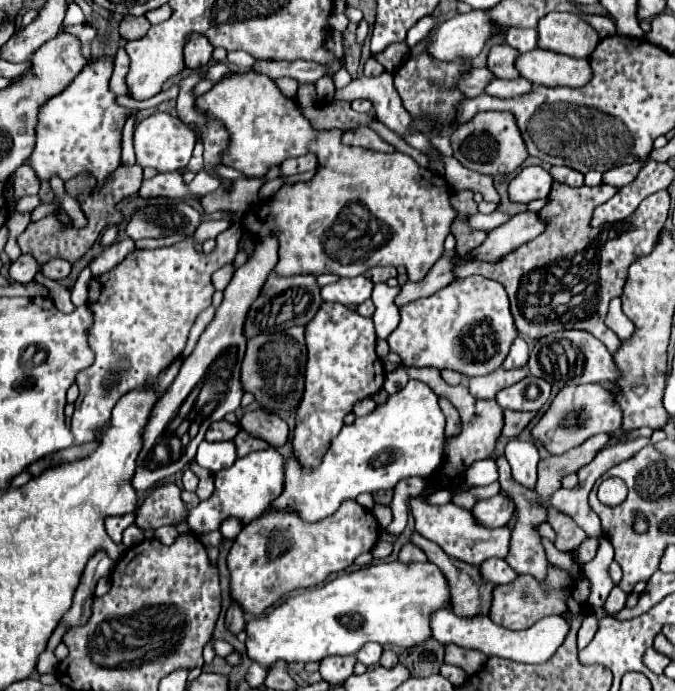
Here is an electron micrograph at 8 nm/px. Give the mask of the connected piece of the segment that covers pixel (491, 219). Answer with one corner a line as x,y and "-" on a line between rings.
494,211
490,215
482,215
482,213
476,213
474,219
470,219
470,223
474,225
474,229
480,229
480,231
490,231
502,223
506,223
510,219
510,215
506,213
500,213
500,211

